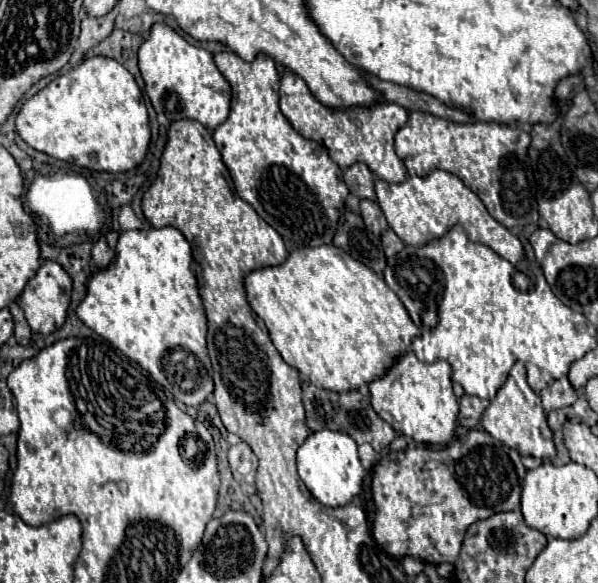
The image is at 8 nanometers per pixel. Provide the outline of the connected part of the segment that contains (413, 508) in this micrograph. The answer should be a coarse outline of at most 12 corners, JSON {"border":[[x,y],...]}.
{"border":[[487,431],[391,451],[373,537],[455,563],[471,523],[519,509],[527,469]]}

